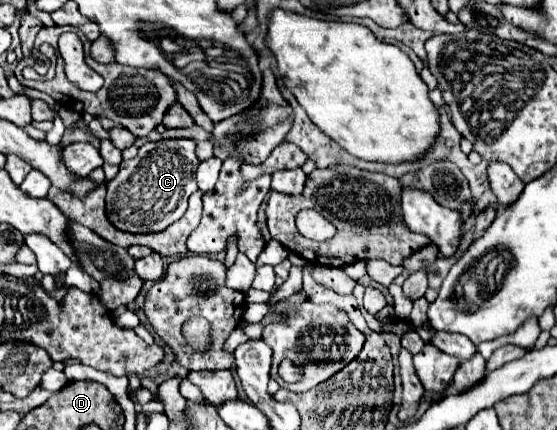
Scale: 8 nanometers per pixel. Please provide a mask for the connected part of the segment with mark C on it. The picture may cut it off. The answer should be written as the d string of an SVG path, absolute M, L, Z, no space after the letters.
M159 140L143 144L137 158L123 160L119 174L105 184L105 212L109 222L117 230L131 234L163 232L185 214L187 198L197 190L197 166L199 160L193 140Z

